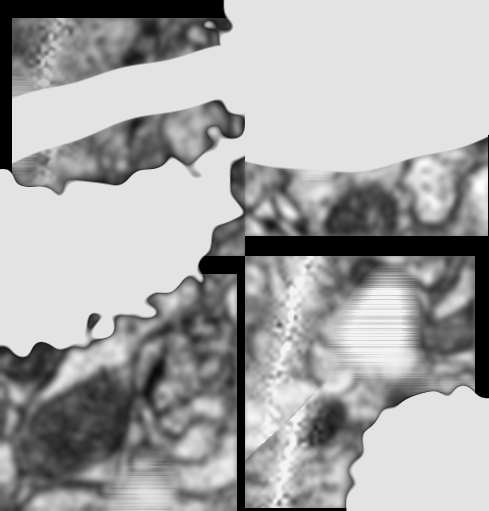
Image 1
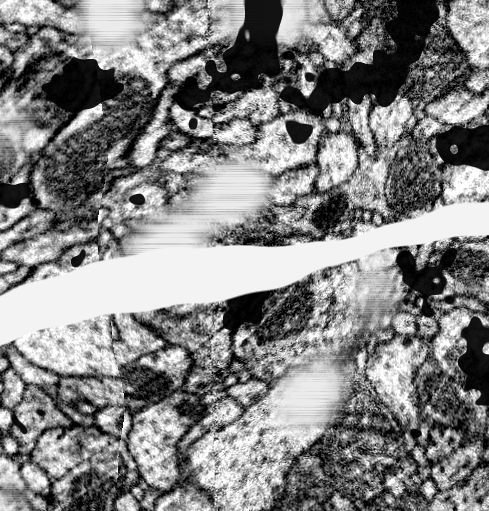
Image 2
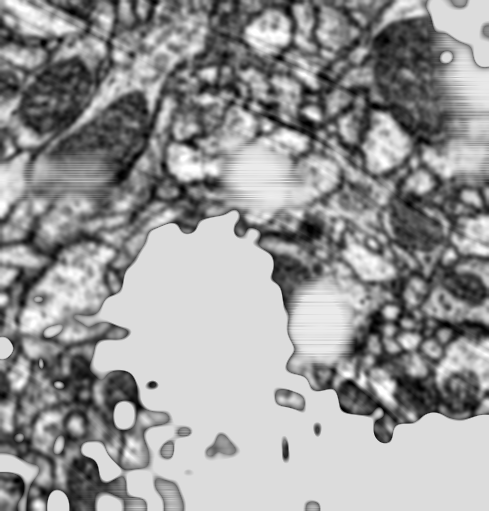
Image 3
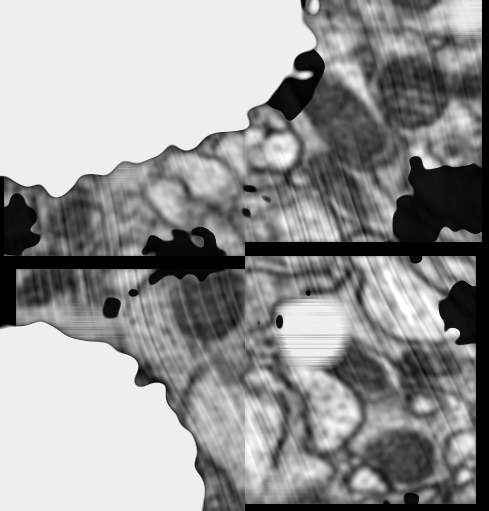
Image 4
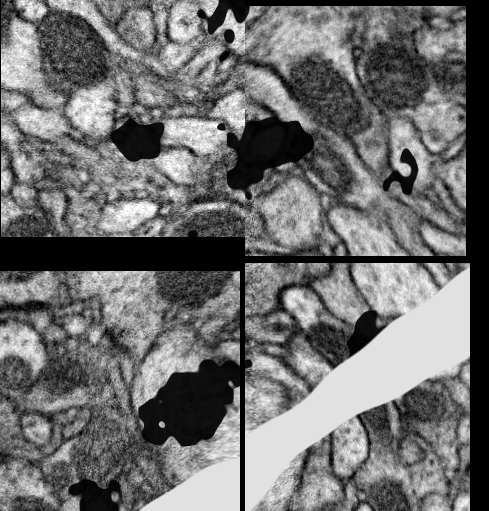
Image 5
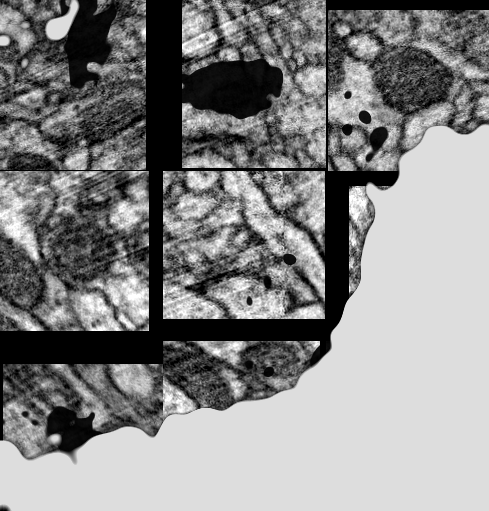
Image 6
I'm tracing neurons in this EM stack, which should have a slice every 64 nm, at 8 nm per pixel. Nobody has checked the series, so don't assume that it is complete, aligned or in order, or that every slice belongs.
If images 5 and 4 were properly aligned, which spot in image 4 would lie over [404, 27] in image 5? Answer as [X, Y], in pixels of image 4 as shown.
[424, 46]

